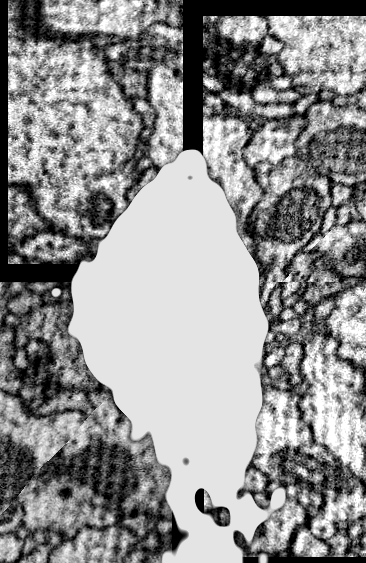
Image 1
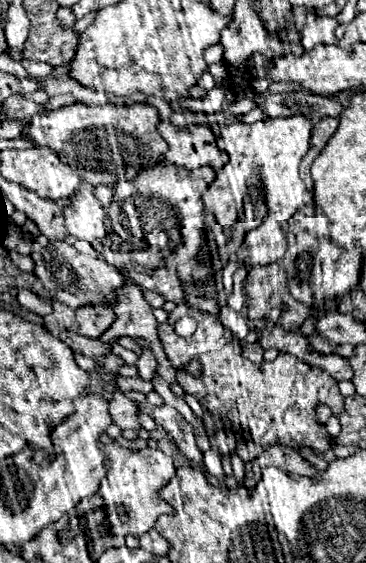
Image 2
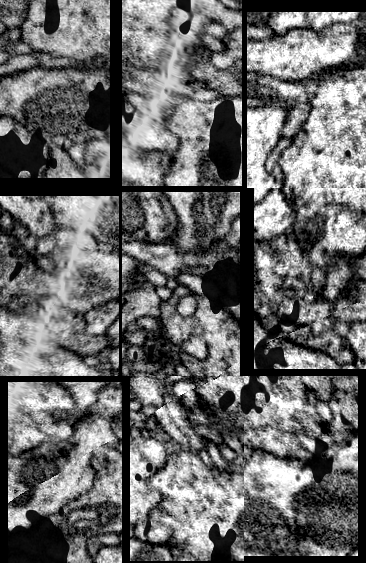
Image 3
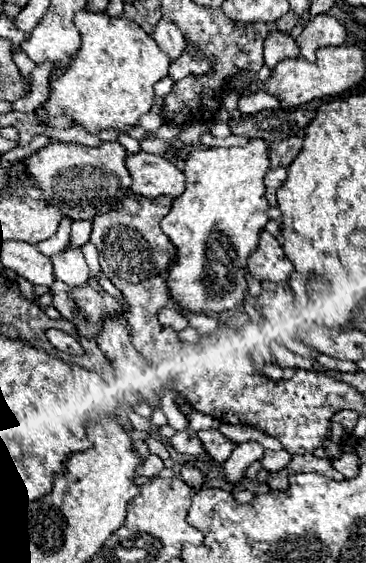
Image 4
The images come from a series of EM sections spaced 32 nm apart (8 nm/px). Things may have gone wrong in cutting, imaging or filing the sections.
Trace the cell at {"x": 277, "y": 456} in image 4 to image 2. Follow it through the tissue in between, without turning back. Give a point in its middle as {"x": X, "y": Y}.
{"x": 246, "y": 451}

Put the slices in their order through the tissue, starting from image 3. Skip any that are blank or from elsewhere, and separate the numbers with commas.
3, 2, 1, 4

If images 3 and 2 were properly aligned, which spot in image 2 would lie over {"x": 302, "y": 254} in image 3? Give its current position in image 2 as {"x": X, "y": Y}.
{"x": 290, "y": 285}

